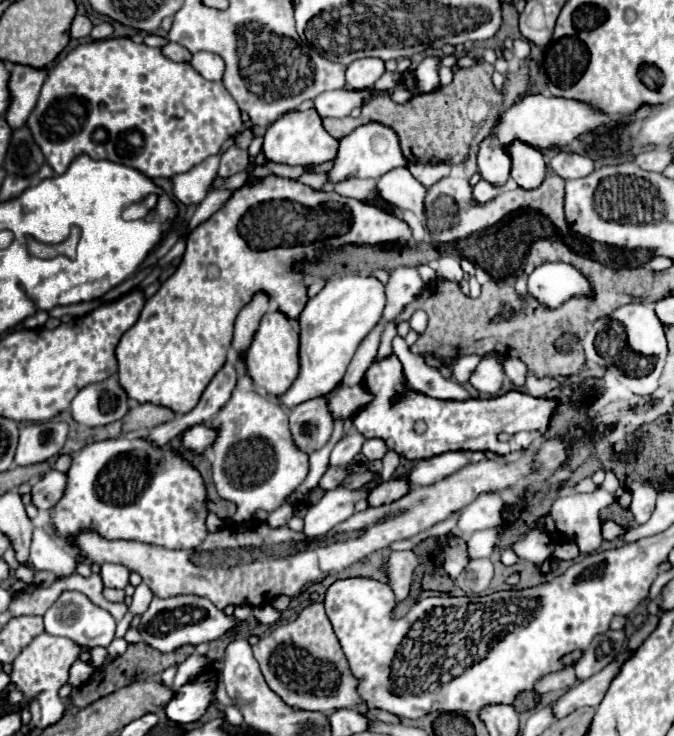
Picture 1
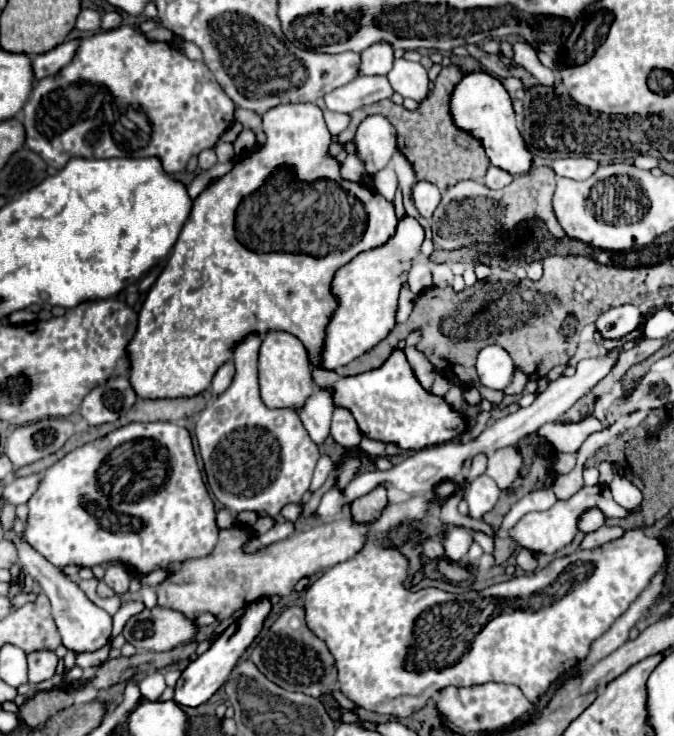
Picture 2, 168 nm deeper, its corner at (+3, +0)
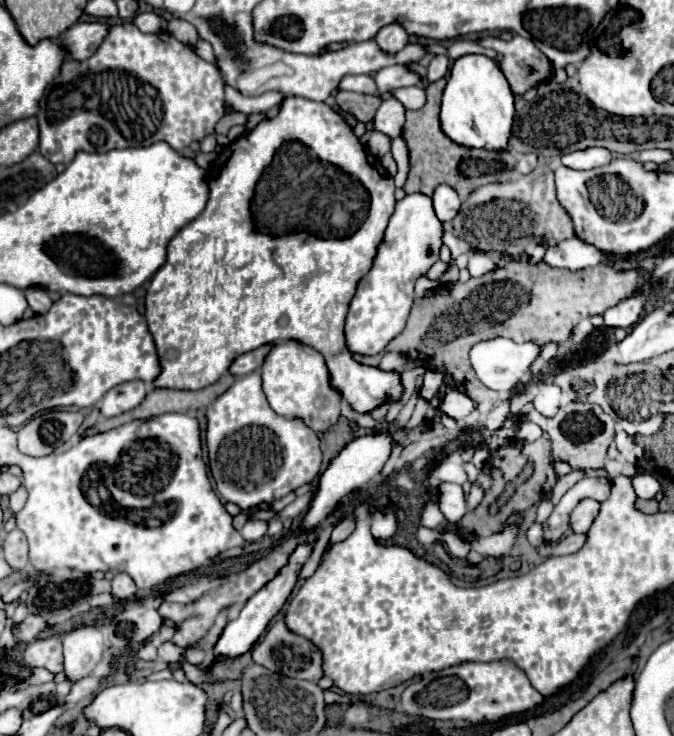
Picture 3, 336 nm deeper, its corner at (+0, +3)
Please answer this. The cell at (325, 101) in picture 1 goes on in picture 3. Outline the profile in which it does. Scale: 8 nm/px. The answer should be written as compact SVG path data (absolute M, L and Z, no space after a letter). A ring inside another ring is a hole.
M392 65L392 67L384 67L376 73L376 85L380 89L380 93L388 93L396 87L410 87L422 85L422 77L418 73L414 73L410 69L410 65Z

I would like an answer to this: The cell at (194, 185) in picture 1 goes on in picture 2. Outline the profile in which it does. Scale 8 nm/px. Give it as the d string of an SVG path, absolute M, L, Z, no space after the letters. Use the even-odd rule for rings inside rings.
M213 148L199 154L199 168L201 168L203 172L209 170L209 168L213 168L215 164L217 164L217 156L215 156L215 150L213 150Z

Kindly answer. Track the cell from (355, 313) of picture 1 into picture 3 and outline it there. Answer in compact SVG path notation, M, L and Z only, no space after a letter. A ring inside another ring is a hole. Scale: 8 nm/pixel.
M410 193L402 201L396 201L396 211L388 223L384 241L378 247L374 265L360 279L350 303L346 317L346 343L352 353L376 355L404 329L414 301L414 283L436 261L440 261L442 235L444 227L436 217L432 197Z

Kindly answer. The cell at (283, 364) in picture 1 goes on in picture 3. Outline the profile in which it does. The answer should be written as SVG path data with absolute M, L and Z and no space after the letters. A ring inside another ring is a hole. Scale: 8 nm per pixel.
M298 341L276 343L262 365L262 383L270 407L286 419L302 419L314 433L326 433L338 423L342 395L330 385L330 371L324 357Z

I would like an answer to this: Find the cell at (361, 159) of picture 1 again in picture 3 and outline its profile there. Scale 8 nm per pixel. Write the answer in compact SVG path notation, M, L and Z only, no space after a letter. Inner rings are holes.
M390 97L390 99L382 101L382 105L378 107L378 111L374 115L374 127L394 139L394 137L402 135L404 113L406 113L404 105L398 99Z

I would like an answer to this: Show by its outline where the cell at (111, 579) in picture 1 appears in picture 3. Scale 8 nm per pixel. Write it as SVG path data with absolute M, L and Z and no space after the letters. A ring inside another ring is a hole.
M116 573L112 579L112 595L118 599L130 599L136 595L136 583L126 573Z

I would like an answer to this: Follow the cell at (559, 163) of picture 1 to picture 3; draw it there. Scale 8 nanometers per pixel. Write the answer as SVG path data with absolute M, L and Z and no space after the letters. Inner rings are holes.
M588 147L582 151L572 151L568 155L562 155L562 163L570 169L594 169L608 165L612 161L612 153L602 147Z

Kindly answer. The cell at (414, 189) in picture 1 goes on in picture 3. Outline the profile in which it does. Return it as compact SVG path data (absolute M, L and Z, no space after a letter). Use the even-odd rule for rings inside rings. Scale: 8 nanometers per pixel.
M440 185L440 189L436 189L436 193L432 195L432 201L434 201L434 209L436 209L438 219L444 223L452 221L458 215L460 205L462 205L458 193L448 185Z

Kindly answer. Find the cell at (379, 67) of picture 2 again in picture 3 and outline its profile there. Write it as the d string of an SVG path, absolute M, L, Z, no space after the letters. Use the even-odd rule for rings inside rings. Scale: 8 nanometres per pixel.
M392 23L392 25L382 27L374 39L380 45L380 49L384 49L386 53L398 53L402 47L408 45L410 35L400 23Z

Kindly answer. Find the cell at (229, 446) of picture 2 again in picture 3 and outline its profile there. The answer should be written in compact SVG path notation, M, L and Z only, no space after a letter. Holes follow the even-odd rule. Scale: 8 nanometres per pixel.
M258 371L238 377L234 385L208 407L206 417L210 471L216 479L218 493L244 511L264 501L272 503L282 499L300 485L310 483L320 471L322 451L316 433L300 419L286 419L268 405Z

